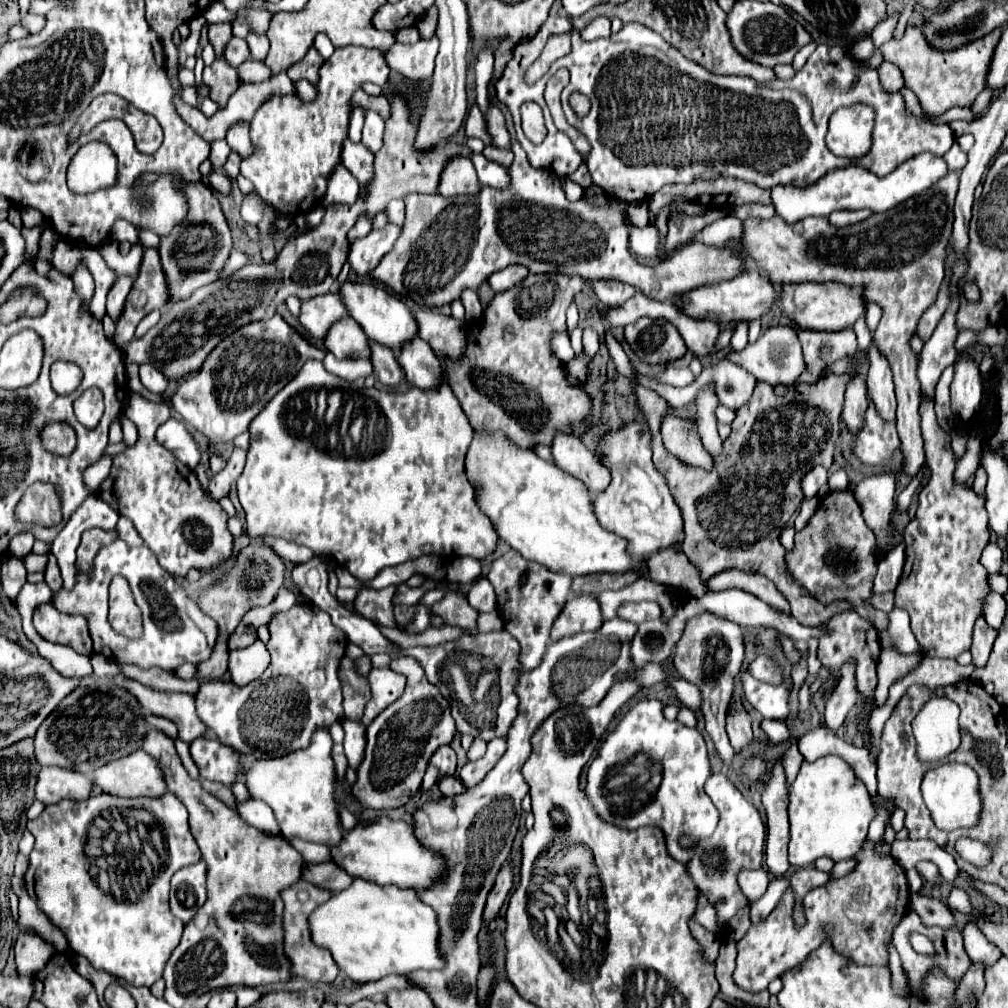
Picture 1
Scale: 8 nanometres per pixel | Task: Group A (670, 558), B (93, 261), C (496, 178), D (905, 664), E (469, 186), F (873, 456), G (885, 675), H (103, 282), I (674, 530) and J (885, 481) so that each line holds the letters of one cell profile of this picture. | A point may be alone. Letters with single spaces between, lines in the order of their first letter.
A
B H
C
D G
E
F
I
J

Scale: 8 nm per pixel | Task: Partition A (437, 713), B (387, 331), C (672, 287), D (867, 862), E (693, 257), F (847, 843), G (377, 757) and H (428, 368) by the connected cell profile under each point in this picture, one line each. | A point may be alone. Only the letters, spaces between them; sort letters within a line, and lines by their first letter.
A G
B
C E
D
F
H

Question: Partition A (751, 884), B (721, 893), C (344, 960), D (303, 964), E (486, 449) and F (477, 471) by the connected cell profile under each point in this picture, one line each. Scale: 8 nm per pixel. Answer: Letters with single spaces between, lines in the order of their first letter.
A
B
C
D
E F

